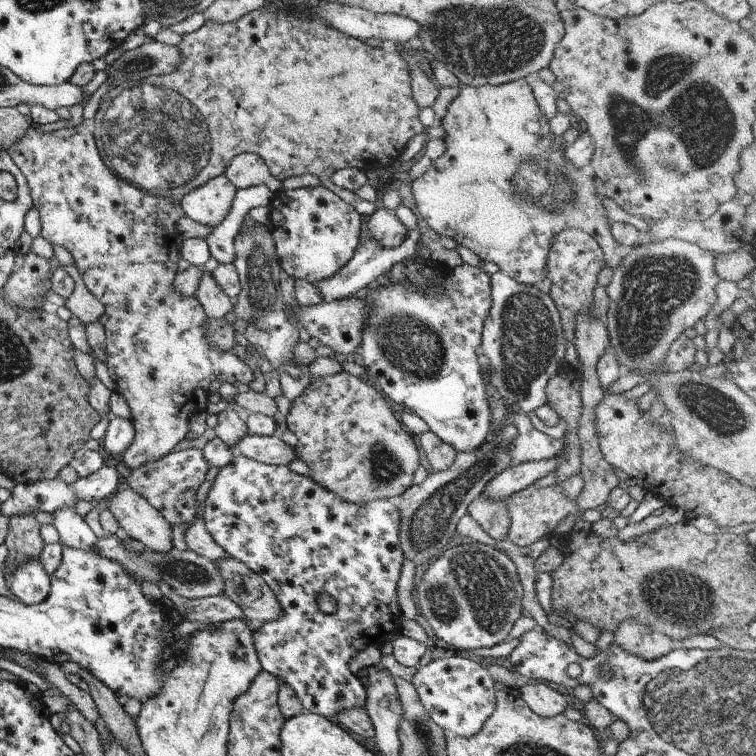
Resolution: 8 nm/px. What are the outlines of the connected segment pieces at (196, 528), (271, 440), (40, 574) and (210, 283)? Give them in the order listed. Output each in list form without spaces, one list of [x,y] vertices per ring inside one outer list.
[[[201,502],[197,507],[194,522],[184,531],[184,542],[189,551],[215,562],[222,557],[227,557],[227,554],[214,544],[211,536],[206,532],[203,520],[204,511],[204,502]]]
[[[247,434],[230,447],[233,456],[243,456],[267,465],[287,465],[293,459],[294,451],[279,438]]]
[[[28,559],[4,574],[7,591],[23,605],[41,603],[50,591],[50,578],[37,559]]]
[[[208,272],[200,277],[194,296],[209,319],[221,319],[232,310],[233,301],[221,292]]]

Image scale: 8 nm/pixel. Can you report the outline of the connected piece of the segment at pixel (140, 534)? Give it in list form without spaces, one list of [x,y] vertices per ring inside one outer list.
[[[133,490],[115,491],[103,500],[106,500],[107,510],[119,528],[131,539],[154,552],[172,549],[170,525]]]

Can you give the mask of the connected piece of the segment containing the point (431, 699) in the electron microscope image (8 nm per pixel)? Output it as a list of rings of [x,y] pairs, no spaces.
[[[459,653],[418,666],[410,684],[428,718],[448,735],[469,737],[476,734],[495,707],[494,682],[486,668],[462,658]]]

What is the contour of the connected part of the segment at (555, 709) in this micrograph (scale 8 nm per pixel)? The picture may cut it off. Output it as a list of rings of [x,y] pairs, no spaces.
[[[543,682],[520,684],[516,690],[521,701],[539,717],[553,717],[566,707],[564,697]]]

